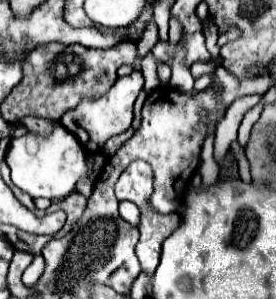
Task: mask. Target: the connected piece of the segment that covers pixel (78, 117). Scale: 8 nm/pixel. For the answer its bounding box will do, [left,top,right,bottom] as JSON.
[60,70,144,153]

